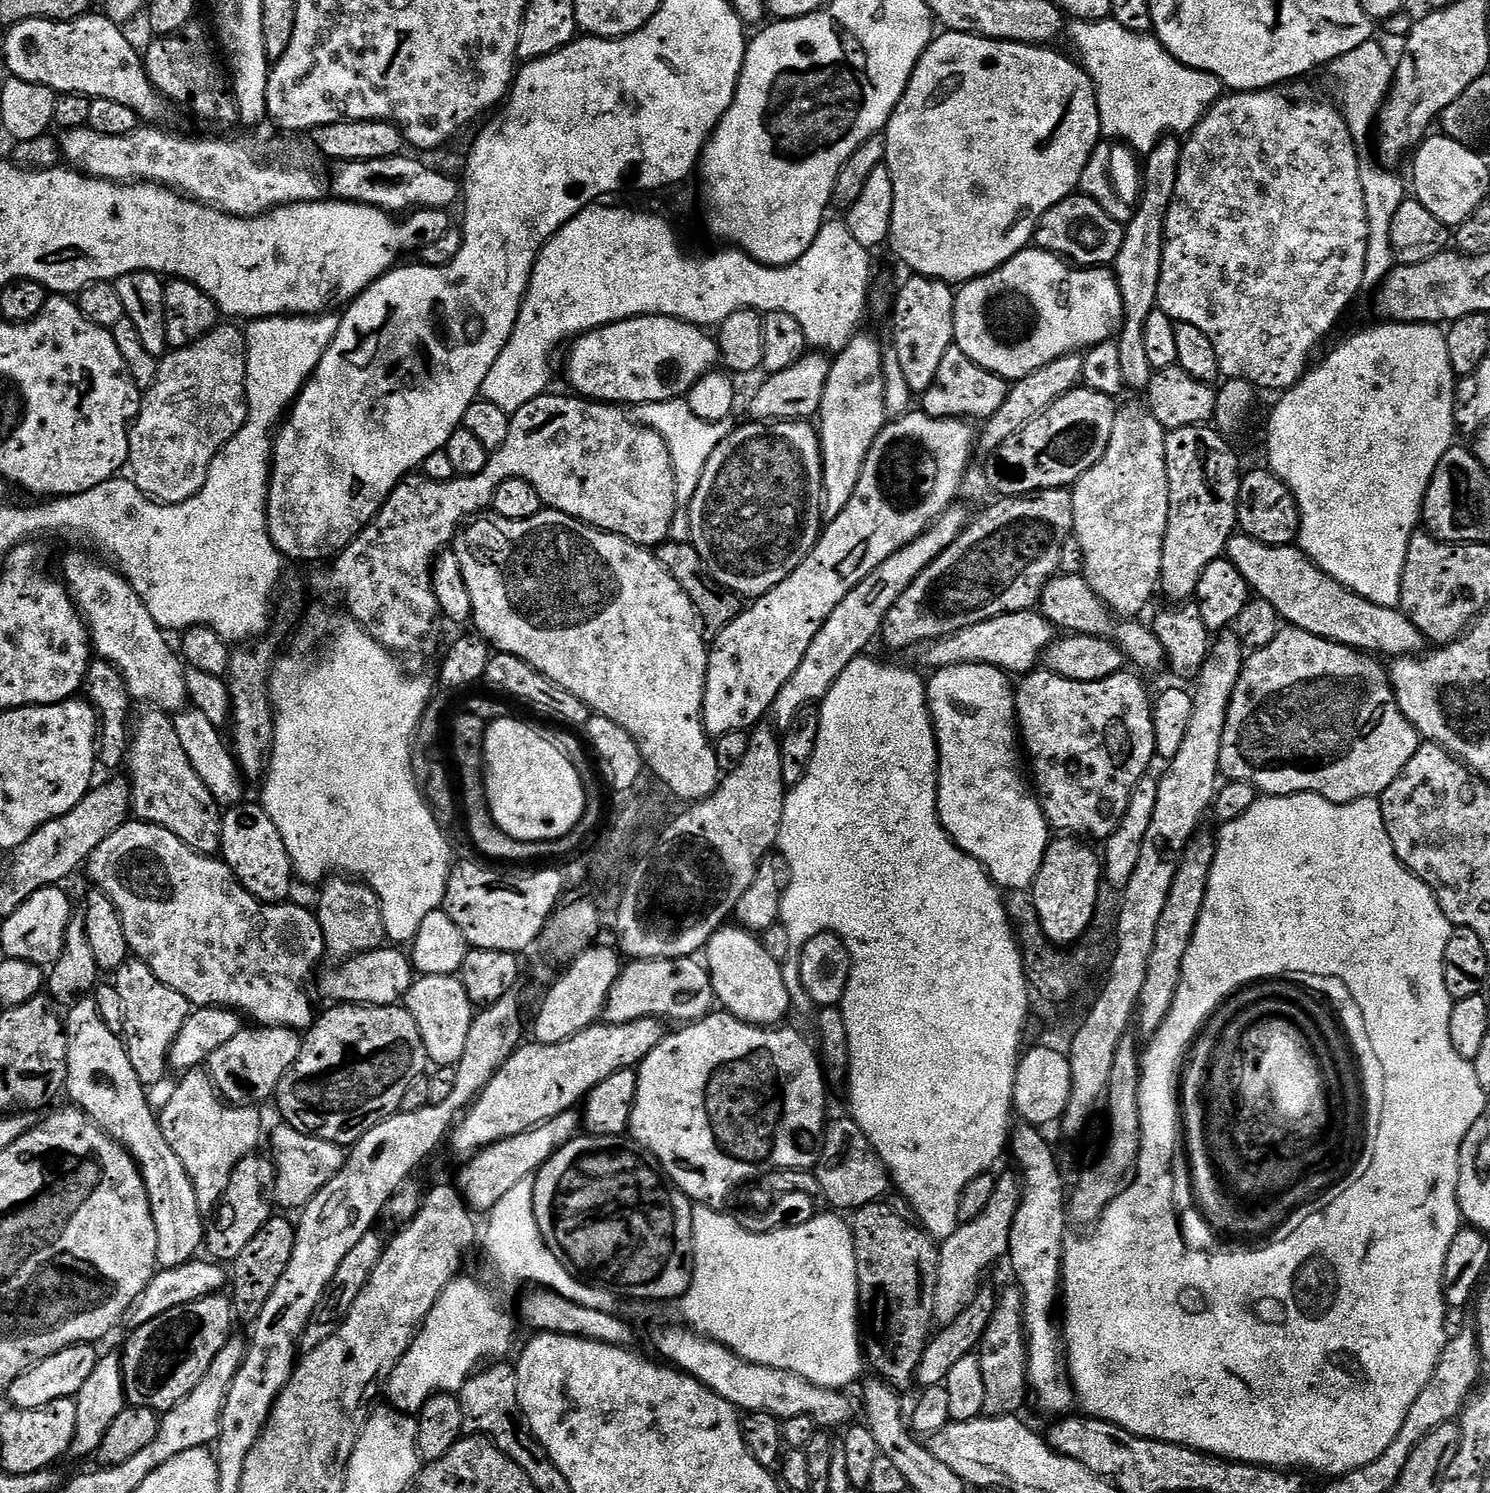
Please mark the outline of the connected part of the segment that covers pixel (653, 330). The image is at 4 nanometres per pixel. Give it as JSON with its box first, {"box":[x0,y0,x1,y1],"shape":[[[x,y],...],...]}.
{"box":[568,316,720,406],"shape":[[[639,316],[596,328],[571,341],[568,352],[568,384],[577,397],[617,406],[653,404],[687,397],[688,392],[708,372],[717,367],[720,349],[717,341],[707,336],[699,324],[688,324],[669,316]]]}

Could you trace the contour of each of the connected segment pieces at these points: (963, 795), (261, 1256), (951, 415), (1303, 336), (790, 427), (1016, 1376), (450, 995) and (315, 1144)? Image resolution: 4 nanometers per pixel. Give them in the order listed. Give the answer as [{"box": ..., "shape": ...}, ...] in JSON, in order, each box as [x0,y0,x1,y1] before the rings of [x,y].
[{"box":[926,664,1050,893],"shape":[[[959,664],[958,666],[933,671],[931,675],[932,681],[929,679],[926,687],[928,689],[928,709],[932,712],[932,728],[936,731],[936,745],[938,746],[938,818],[940,824],[946,830],[946,834],[963,852],[970,854],[970,858],[977,860],[988,871],[988,877],[995,882],[997,888],[1007,890],[1009,893],[1024,892],[1031,889],[1032,883],[1036,881],[1038,870],[1042,866],[1042,858],[1046,854],[1050,843],[1050,829],[1044,811],[1040,808],[1040,801],[1036,799],[1033,789],[1026,779],[1025,769],[1024,772],[1020,769],[1022,748],[1018,743],[1016,693],[1014,684],[1008,681],[1011,680],[1009,673],[989,664]]]},{"box":[230,1214,296,1322],"shape":[[[284,1214],[273,1215],[271,1220],[258,1230],[258,1235],[242,1249],[236,1260],[230,1264],[230,1299],[232,1310],[237,1321],[255,1322],[258,1314],[262,1314],[262,1306],[274,1294],[274,1286],[278,1286],[282,1274],[286,1274],[286,1266],[290,1266],[290,1258],[294,1254],[294,1238],[296,1224],[288,1221]]]},{"box":[922,346,1009,422],"shape":[[[953,346],[950,350],[946,350],[930,390],[922,394],[922,400],[924,400],[922,411],[927,416],[933,416],[939,420],[983,422],[994,414],[994,410],[998,410],[998,406],[1002,406],[1002,402],[1006,402],[1009,387],[1009,381],[970,362],[970,358],[966,358],[966,354],[962,354],[960,348]]]},{"box":[1156,90,1368,390],"shape":[[[1265,90],[1255,92],[1232,92],[1221,95],[1215,104],[1205,111],[1204,116],[1196,124],[1191,132],[1187,133],[1180,149],[1180,161],[1178,162],[1177,182],[1174,186],[1174,198],[1170,202],[1170,210],[1166,214],[1166,230],[1164,231],[1164,249],[1162,250],[1162,278],[1158,278],[1158,298],[1156,299],[1159,311],[1165,312],[1176,324],[1189,324],[1198,326],[1210,342],[1214,342],[1214,350],[1218,353],[1218,366],[1221,377],[1229,380],[1245,380],[1250,382],[1253,388],[1280,388],[1287,390],[1295,387],[1309,371],[1308,359],[1312,351],[1328,336],[1328,331],[1340,320],[1340,315],[1352,304],[1352,299],[1364,288],[1364,271],[1366,270],[1366,242],[1368,241],[1368,223],[1366,222],[1366,202],[1362,198],[1362,178],[1360,177],[1361,153],[1358,154],[1358,146],[1352,140],[1350,130],[1346,126],[1344,117],[1340,115],[1335,107],[1328,104],[1319,104],[1316,100],[1291,100],[1282,90]]]},{"box":[690,420,824,598],"shape":[[[781,420],[779,422],[747,422],[733,427],[732,433],[722,442],[718,442],[718,450],[710,454],[710,462],[706,462],[706,470],[702,470],[702,482],[698,482],[698,490],[694,490],[694,498],[690,510],[690,543],[696,547],[708,572],[722,586],[726,586],[741,598],[765,596],[771,588],[778,586],[798,567],[814,550],[820,541],[822,521],[824,520],[824,467],[820,453],[820,434],[811,423],[802,420]]]},{"box":[978,1290,1029,1416],"shape":[[[1012,1290],[999,1297],[996,1309],[990,1318],[990,1326],[986,1326],[986,1334],[982,1338],[978,1349],[980,1365],[982,1366],[982,1379],[986,1385],[985,1416],[1015,1416],[1021,1410],[1024,1399],[1029,1399],[1028,1391],[1028,1342],[1024,1338],[1024,1298],[1019,1291]]]},{"box":[402,975,474,1068],"shape":[[[417,975],[402,1004],[412,1015],[414,1022],[418,1022],[418,1034],[422,1034],[429,1061],[442,1068],[451,1068],[457,1064],[462,1058],[462,1049],[466,1046],[474,1015],[474,1005],[470,1002],[466,986],[462,986],[459,975]]]},{"box":[270,1126,346,1210],"shape":[[[279,1126],[272,1132],[272,1152],[270,1159],[275,1165],[276,1182],[274,1200],[284,1208],[303,1210],[314,1197],[342,1170],[346,1152],[339,1144],[331,1144],[313,1136],[302,1134],[287,1126]]]}]

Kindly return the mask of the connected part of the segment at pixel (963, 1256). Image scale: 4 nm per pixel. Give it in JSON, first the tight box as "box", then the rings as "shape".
{"box":[933,1171,1022,1326],"shape":[[[1015,1171],[1004,1172],[995,1177],[996,1185],[993,1194],[986,1203],[985,1209],[972,1221],[961,1223],[960,1227],[950,1234],[939,1245],[940,1261],[936,1267],[936,1289],[934,1290],[933,1321],[943,1326],[954,1322],[970,1302],[980,1292],[984,1271],[1003,1261],[1008,1254],[1010,1230],[1014,1222],[1014,1214],[1020,1205],[1022,1180]]]}

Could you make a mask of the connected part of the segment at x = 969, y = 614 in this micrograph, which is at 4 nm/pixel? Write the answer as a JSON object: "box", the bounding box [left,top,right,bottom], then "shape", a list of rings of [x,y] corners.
{"box":[882,488,1074,649],"shape":[[[1051,488],[1045,492],[1033,492],[1030,496],[1010,496],[995,501],[985,512],[971,517],[970,523],[960,533],[957,540],[890,606],[884,615],[882,641],[888,648],[919,649],[929,640],[940,640],[943,636],[954,634],[974,622],[986,622],[1007,612],[1026,612],[1035,609],[1040,602],[1042,590],[1048,581],[1060,572],[1062,542],[1073,536],[1074,502],[1068,488]]]}

